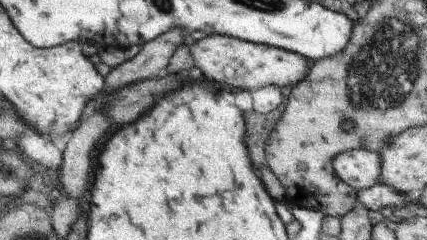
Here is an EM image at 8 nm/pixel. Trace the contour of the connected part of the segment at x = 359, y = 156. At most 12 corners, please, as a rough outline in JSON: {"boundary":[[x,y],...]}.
{"boundary":[[341,153],[335,173],[359,192],[382,183],[383,155]]}

